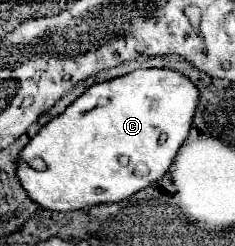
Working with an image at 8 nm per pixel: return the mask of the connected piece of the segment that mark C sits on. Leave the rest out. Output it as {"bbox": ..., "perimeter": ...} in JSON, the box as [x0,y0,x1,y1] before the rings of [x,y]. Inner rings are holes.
{"bbox":[16,69,198,211],"perimeter":[[[136,69],[122,77],[94,83],[64,113],[48,121],[20,151],[16,177],[28,197],[48,211],[88,209],[98,203],[112,203],[130,197],[164,177],[170,169],[178,147],[192,129],[198,107],[198,87],[174,69]],[[42,159],[44,169],[34,169],[32,161]]]}

